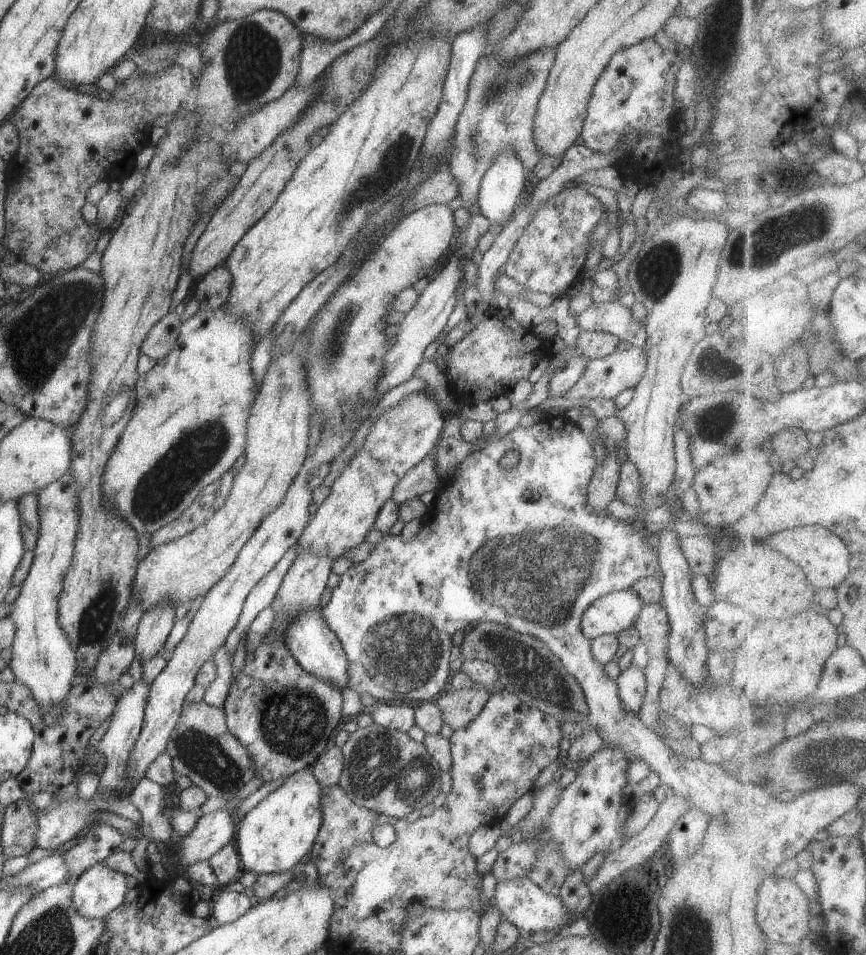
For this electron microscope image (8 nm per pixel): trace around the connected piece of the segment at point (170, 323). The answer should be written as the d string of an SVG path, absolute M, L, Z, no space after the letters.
M176 311L163 316L143 340L141 354L146 354L154 360L166 358L177 345L177 338L183 323L180 317Z

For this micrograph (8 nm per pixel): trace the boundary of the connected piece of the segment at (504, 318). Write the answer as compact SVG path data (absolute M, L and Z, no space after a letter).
M490 308L483 319L474 321L474 326L473 330L449 350L446 383L449 385L449 397L453 397L459 410L479 401L489 401L505 395L515 382L528 379L538 361L549 354L549 342L544 342L532 329L522 326L513 318L509 309Z

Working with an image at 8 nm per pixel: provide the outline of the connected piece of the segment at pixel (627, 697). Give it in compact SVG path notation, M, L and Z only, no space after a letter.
M631 664L625 670L621 670L615 681L617 682L620 700L625 709L638 715L647 687L643 670Z

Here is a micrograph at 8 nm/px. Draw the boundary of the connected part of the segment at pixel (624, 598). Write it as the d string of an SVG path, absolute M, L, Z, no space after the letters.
M632 589L614 591L595 600L584 612L581 627L590 639L617 635L634 626L645 602Z

